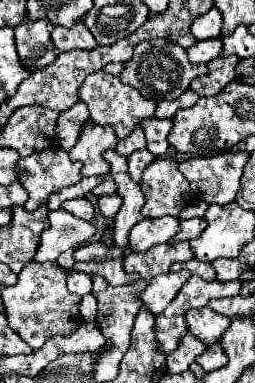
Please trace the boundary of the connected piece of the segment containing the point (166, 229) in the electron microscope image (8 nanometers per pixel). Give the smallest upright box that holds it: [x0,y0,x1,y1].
[131,217,179,253]

